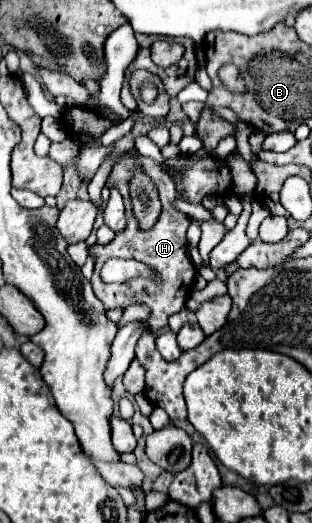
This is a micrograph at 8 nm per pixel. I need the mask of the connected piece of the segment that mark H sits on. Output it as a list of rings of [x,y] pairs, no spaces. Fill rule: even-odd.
[[[134,156],[132,158],[120,158],[116,162],[116,166],[112,168],[112,174],[106,182],[108,188],[116,186],[122,194],[126,206],[125,216],[128,220],[126,224],[126,230],[118,232],[116,238],[112,240],[110,246],[92,246],[90,252],[94,254],[96,258],[96,264],[94,264],[94,276],[92,276],[92,288],[94,288],[94,294],[106,304],[108,310],[112,308],[126,308],[130,304],[136,304],[136,302],[144,302],[150,306],[152,310],[152,316],[148,318],[148,324],[150,324],[150,330],[158,330],[158,328],[164,328],[168,324],[168,318],[176,312],[180,312],[184,308],[184,300],[194,284],[194,278],[196,278],[196,266],[192,264],[190,256],[188,256],[188,242],[186,242],[186,230],[190,226],[190,218],[186,214],[180,214],[178,210],[172,208],[172,200],[176,198],[176,186],[172,182],[172,178],[162,170],[162,166],[150,158],[144,158],[144,156]],[[136,168],[142,168],[144,172],[152,172],[152,182],[158,190],[158,196],[160,196],[160,202],[162,202],[162,212],[160,212],[160,218],[158,222],[154,224],[154,228],[150,230],[140,230],[138,228],[138,220],[132,216],[132,206],[130,199],[130,192],[128,192],[128,182],[132,178],[132,174]],[[108,258],[132,258],[132,260],[138,260],[138,262],[144,262],[146,266],[154,268],[156,272],[156,278],[150,280],[150,286],[146,286],[146,278],[132,278],[128,282],[122,282],[122,284],[104,284],[100,280],[100,268],[102,264],[108,260]]]

